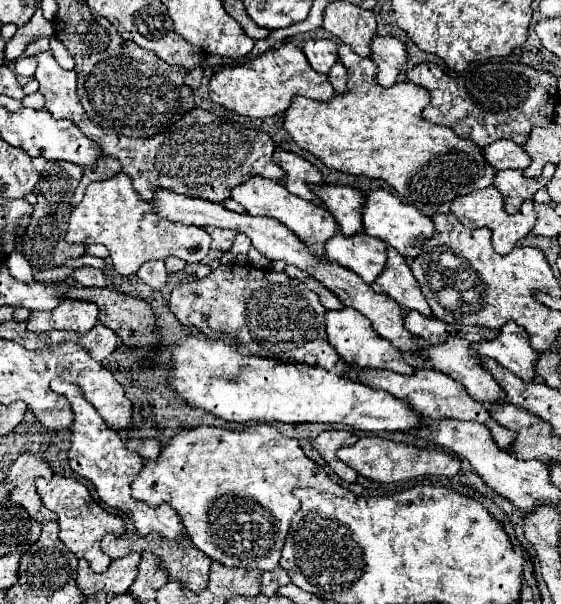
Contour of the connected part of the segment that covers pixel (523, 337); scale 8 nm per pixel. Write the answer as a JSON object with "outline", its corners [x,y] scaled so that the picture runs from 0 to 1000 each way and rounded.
{"outline":[[[913,531],[902,535],[902,541],[884,561],[866,568],[841,568],[841,584],[884,594],[895,608],[909,611],[938,634],[955,627],[952,604],[963,588],[945,575],[941,551]]]}

